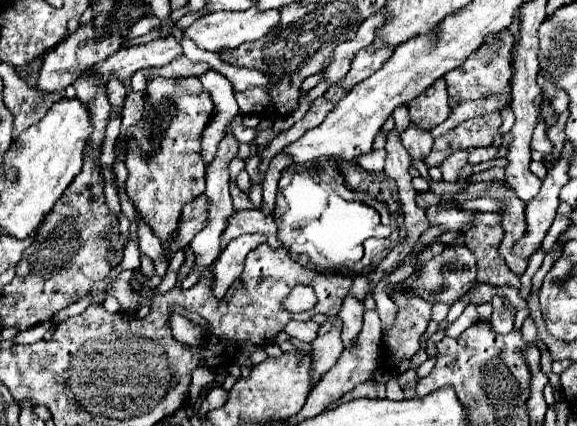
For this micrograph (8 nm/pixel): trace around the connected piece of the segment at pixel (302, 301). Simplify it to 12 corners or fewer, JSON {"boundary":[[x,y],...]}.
{"boundary":[[293,288],[285,300],[291,312],[303,312],[313,306],[313,290]]}

